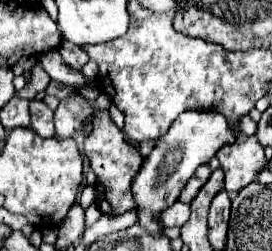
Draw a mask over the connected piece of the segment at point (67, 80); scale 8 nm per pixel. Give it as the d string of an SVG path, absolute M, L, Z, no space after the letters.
M52 50L52 52L46 52L40 56L40 62L42 62L42 68L48 72L48 76L56 82L62 82L62 84L68 84L72 88L82 88L82 84L86 84L84 76L80 70L74 70L70 68L58 50Z

